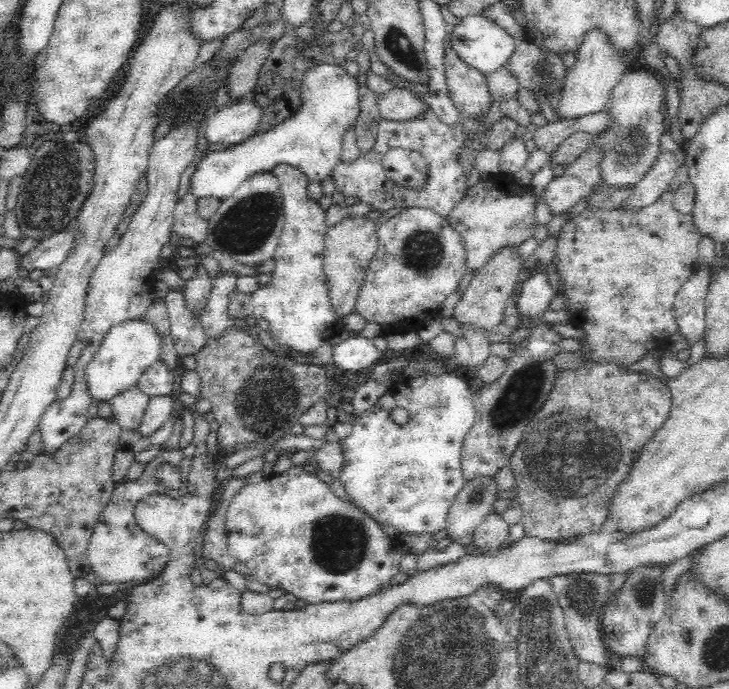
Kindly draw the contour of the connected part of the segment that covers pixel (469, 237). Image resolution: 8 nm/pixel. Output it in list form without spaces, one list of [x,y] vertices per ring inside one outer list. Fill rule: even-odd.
[[[510,177],[502,178],[498,182],[477,180],[445,218],[462,239],[465,268],[476,272],[484,268],[500,250],[517,248],[527,238],[532,237],[538,225],[534,210],[529,189]]]

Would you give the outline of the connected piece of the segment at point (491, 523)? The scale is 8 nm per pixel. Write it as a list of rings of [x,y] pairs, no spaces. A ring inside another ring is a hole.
[[[488,514],[466,541],[471,552],[480,555],[494,554],[509,543],[509,525],[502,514]]]

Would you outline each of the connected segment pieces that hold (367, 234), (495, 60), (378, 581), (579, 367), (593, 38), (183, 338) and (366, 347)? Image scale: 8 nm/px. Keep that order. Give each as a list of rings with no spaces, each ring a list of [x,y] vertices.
[[[366,216],[352,217],[329,227],[325,234],[323,246],[323,277],[326,282],[330,309],[336,322],[343,322],[348,314],[355,312],[360,290],[365,277],[377,252],[377,225]]]
[[[481,14],[460,17],[460,22],[447,26],[447,43],[465,64],[473,66],[482,73],[489,73],[500,66],[505,66],[514,51],[516,40],[508,35],[494,20]]]
[[[302,466],[270,474],[260,482],[245,483],[228,504],[224,520],[229,553],[246,564],[250,577],[271,588],[292,592],[307,604],[355,601],[376,594],[400,572],[400,562],[406,554],[371,516],[341,500],[316,473],[304,471]]]
[[[582,345],[579,351],[574,352],[578,357],[578,364],[574,368],[554,370],[554,382],[547,400],[540,410],[534,415],[534,418],[526,425],[521,441],[517,444],[516,450],[512,453],[509,463],[515,476],[520,510],[522,510],[521,520],[526,536],[535,537],[543,540],[561,540],[570,539],[574,536],[588,535],[589,533],[600,532],[600,527],[611,514],[613,498],[618,492],[620,483],[628,478],[631,466],[640,458],[641,451],[651,441],[656,432],[663,427],[668,420],[672,408],[672,391],[667,386],[666,381],[657,379],[652,375],[641,373],[640,371],[628,370],[627,365],[620,364],[615,360],[594,360],[585,351]]]
[[[600,31],[588,32],[581,44],[580,54],[576,63],[565,73],[564,87],[560,91],[560,100],[555,113],[560,121],[580,120],[583,116],[600,112],[610,98],[610,92],[615,84],[618,84],[627,67],[622,62],[620,55],[612,51],[612,47],[606,43],[606,35]]]
[[[186,286],[170,288],[163,299],[170,320],[170,338],[174,343],[177,356],[194,356],[207,342],[201,334],[199,321],[188,318],[186,304]]]
[[[353,335],[332,348],[334,364],[352,372],[375,366],[380,357],[381,352],[372,341],[359,335]]]

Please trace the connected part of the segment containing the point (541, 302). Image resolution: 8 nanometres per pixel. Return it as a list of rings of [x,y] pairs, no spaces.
[[[543,268],[522,284],[522,287],[518,289],[519,295],[516,296],[515,304],[517,304],[519,317],[524,323],[526,320],[544,315],[556,294],[547,282]]]

